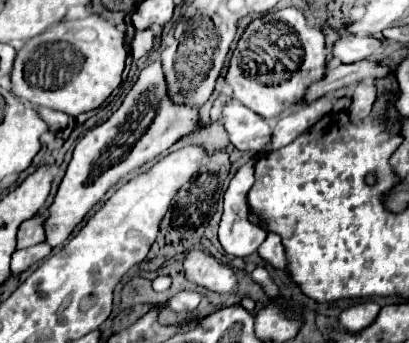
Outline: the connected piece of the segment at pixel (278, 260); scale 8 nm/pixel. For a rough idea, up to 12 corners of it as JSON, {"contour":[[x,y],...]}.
{"contour":[[278,234],[258,248],[260,258],[274,270],[288,272],[286,250]]}

